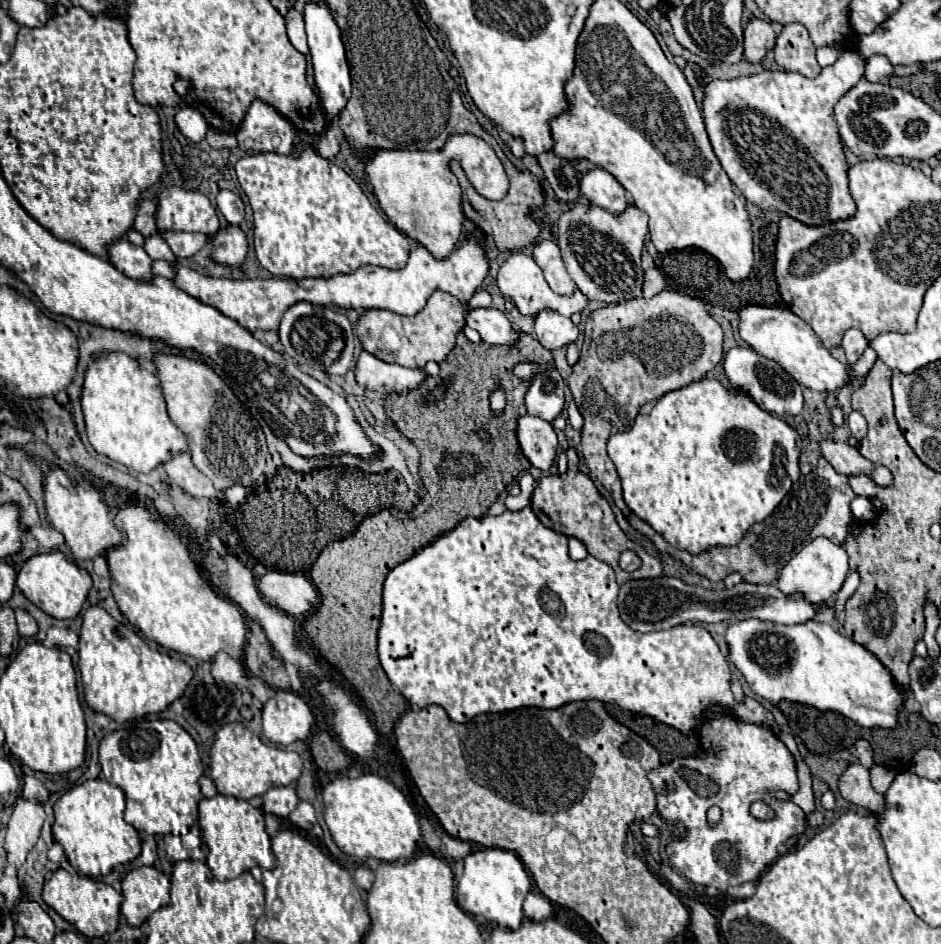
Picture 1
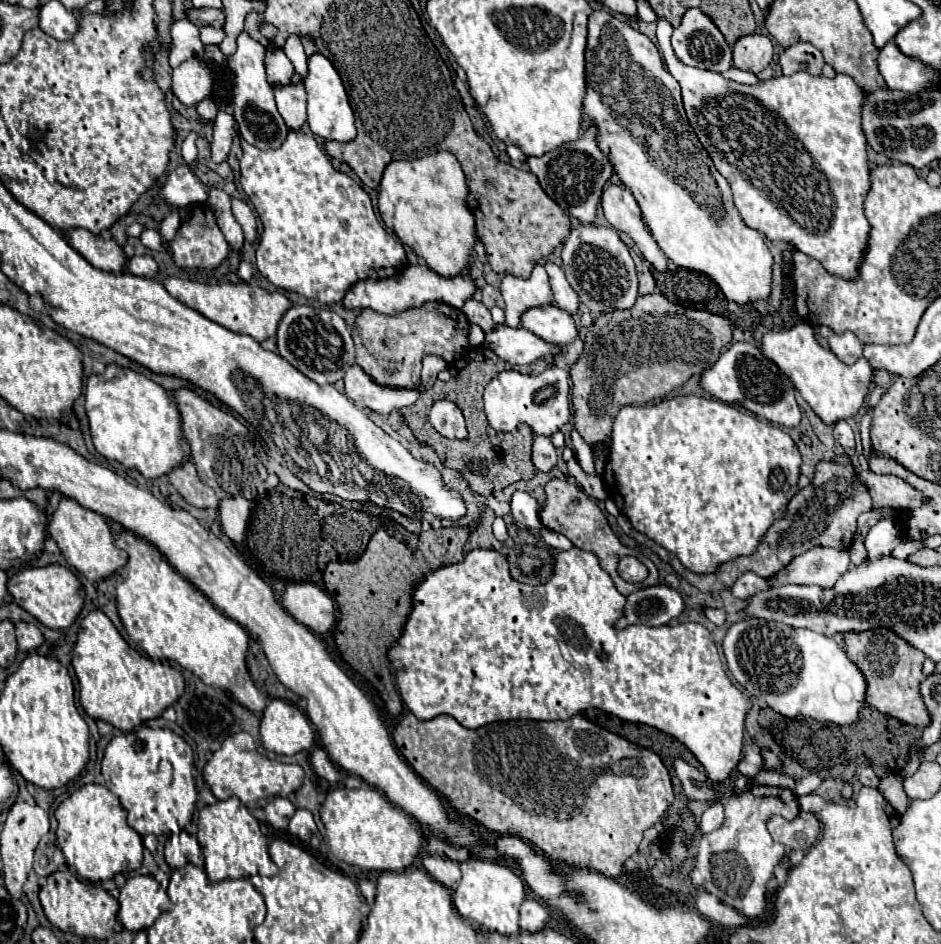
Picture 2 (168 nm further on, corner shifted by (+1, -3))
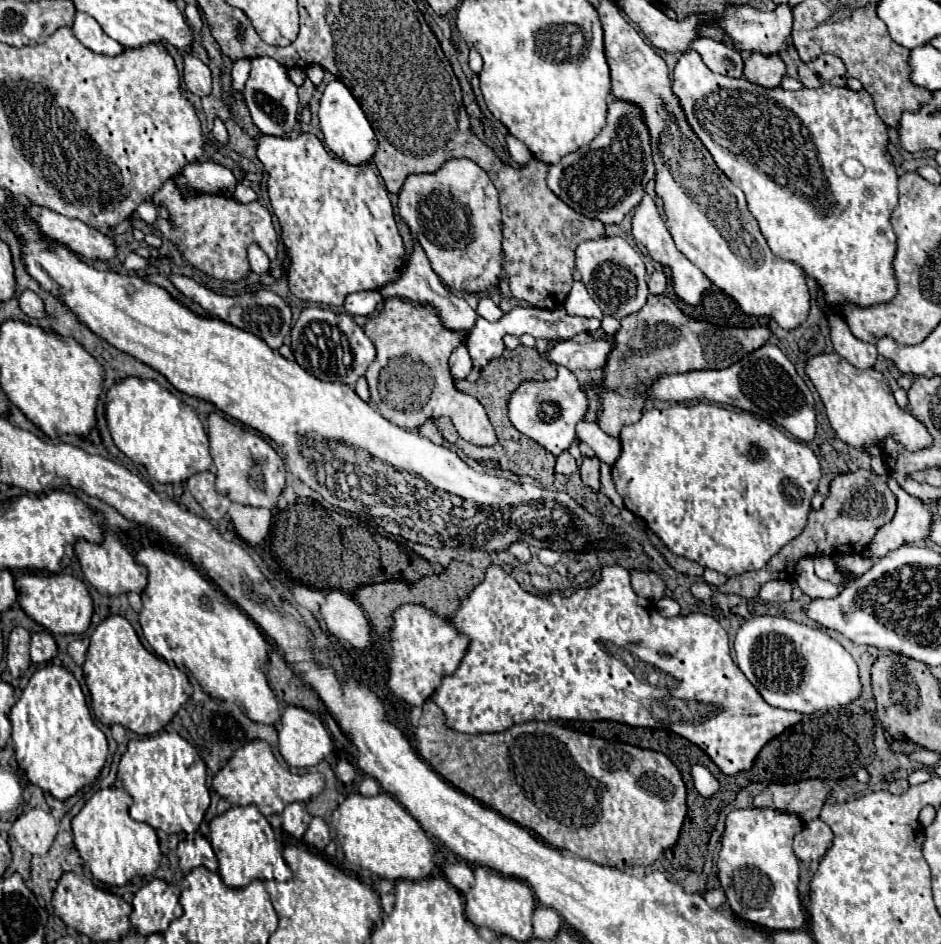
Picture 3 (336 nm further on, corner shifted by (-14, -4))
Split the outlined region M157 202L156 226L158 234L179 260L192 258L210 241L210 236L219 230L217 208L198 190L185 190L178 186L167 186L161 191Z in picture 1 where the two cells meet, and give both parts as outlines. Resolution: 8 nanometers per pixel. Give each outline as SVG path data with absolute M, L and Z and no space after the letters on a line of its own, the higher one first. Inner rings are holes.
M167 186L155 201L156 226L162 232L200 232L210 237L219 230L216 206L198 190Z
M158 230L158 234L164 238L171 253L174 253L174 256L181 261L192 258L210 241L209 236L200 232L162 232Z

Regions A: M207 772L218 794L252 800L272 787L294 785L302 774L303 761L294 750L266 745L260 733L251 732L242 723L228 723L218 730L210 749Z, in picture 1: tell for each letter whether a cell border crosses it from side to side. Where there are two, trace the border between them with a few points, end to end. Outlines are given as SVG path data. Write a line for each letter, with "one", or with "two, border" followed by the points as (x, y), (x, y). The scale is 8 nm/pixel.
A: one

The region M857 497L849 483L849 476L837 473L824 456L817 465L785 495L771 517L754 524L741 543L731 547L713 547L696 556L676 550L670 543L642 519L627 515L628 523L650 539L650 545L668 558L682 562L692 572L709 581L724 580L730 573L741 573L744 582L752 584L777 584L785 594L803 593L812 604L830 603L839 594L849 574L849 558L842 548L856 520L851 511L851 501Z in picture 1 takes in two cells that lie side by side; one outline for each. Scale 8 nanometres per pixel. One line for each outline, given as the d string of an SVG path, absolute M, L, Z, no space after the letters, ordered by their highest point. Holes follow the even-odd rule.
M824 456L818 458L817 465L811 468L810 473L802 475L802 478L791 491L785 495L771 517L765 521L754 524L748 530L741 543L731 547L713 547L696 556L686 551L676 550L670 543L642 519L634 514L627 515L628 523L637 533L637 530L650 539L650 545L655 546L658 551L668 558L682 562L692 572L705 577L709 581L718 582L724 580L730 573L741 573L744 582L752 584L775 584L777 571L786 565L794 554L804 549L817 537L826 537L836 545L846 542L851 524L856 520L851 511L851 501L857 497L855 490L849 483L849 476L837 473L834 467L826 461Z
M817 537L778 569L775 584L785 594L803 593L812 604L830 603L839 594L848 574L849 558L846 550L826 537Z

